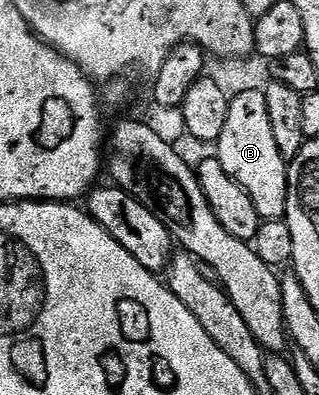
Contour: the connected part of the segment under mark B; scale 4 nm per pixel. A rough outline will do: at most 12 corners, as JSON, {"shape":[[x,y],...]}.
{"shape":[[264,91],[229,99],[216,145],[256,214],[281,221],[288,162]]}

